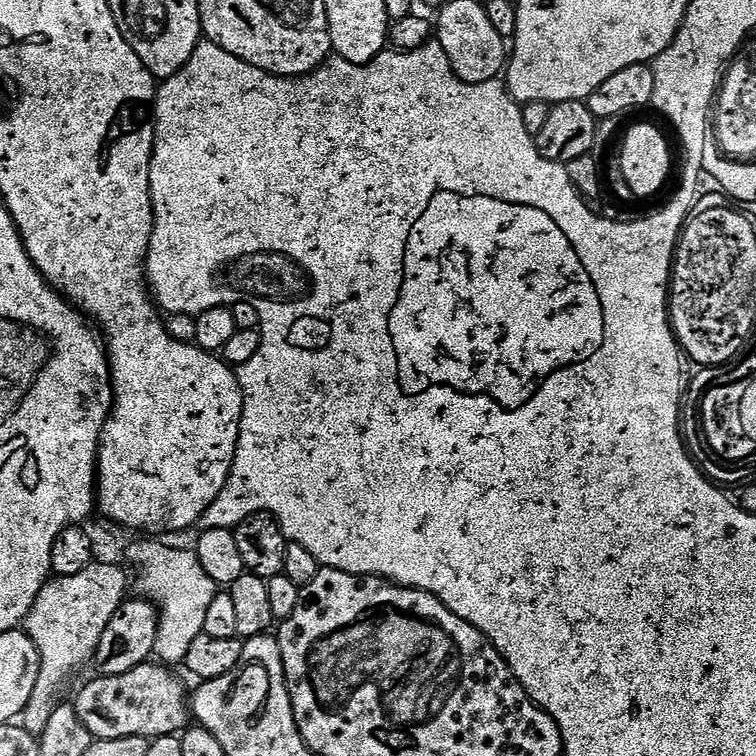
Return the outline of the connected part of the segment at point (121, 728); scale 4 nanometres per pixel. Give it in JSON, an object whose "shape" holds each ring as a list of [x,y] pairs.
{"shape":[[[149,662],[134,666],[134,670],[126,670],[126,674],[113,676],[97,675],[80,693],[74,697],[78,710],[78,718],[82,718],[82,726],[90,730],[97,740],[106,738],[130,738],[131,736],[175,736],[183,733],[190,724],[190,692],[184,689],[184,684],[175,676],[171,667],[160,662]]]}

